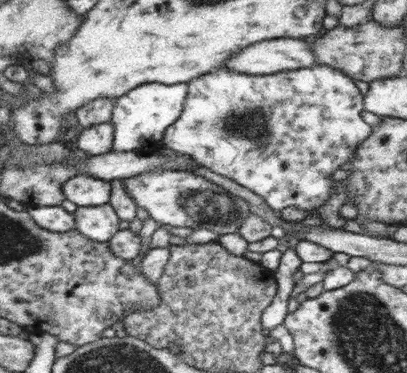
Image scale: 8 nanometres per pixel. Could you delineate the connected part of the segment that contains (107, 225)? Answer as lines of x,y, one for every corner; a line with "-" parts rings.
111,203
77,207
74,214
76,229
96,242
110,242
120,231
121,218

